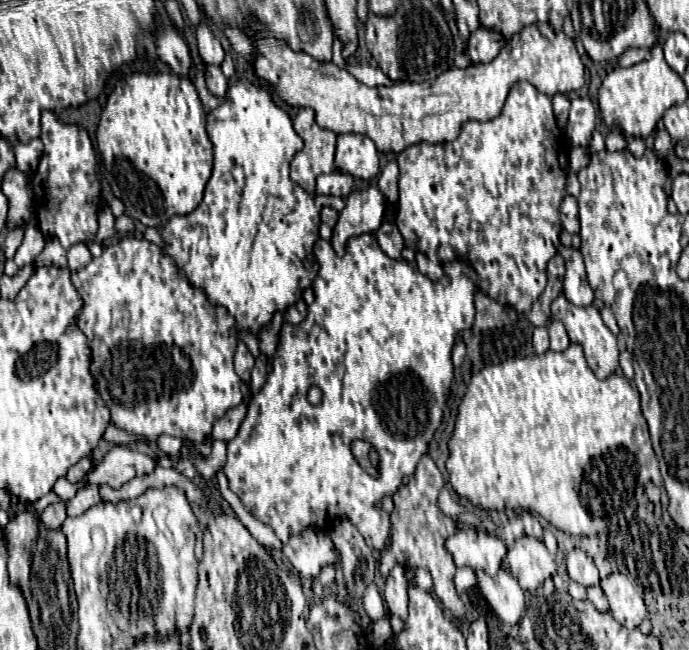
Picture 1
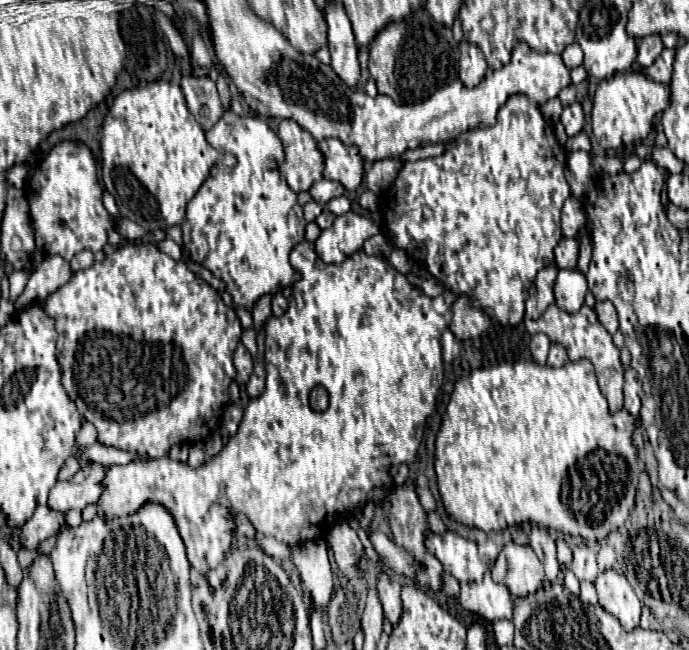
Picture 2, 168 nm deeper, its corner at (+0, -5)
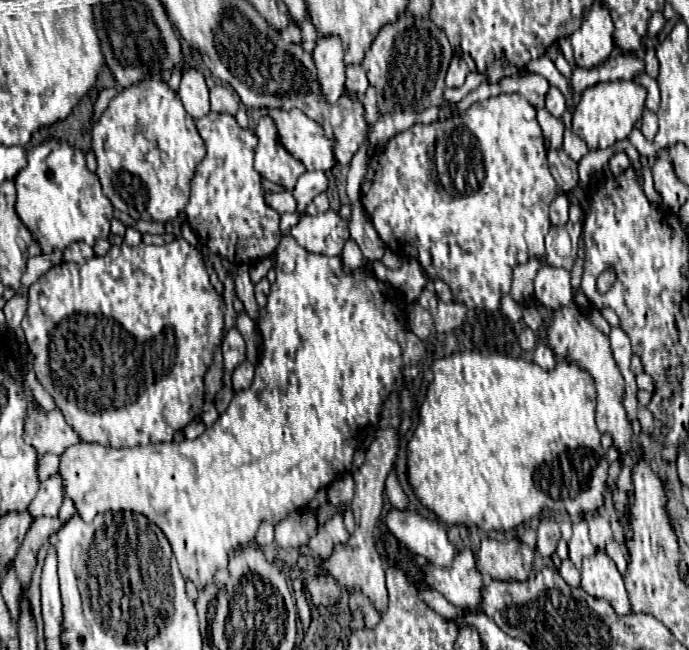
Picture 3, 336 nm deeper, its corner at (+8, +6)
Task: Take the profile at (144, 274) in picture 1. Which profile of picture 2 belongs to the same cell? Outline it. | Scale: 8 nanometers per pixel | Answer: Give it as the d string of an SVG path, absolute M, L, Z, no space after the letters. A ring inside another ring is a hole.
M124 243L124 247L118 247L114 249L114 253L106 255L104 261L96 261L92 267L74 273L66 285L56 289L48 297L46 311L56 321L58 355L60 355L60 365L64 367L64 379L62 379L64 389L68 391L68 397L80 407L80 413L84 415L84 419L90 421L98 429L100 443L118 447L124 451L136 451L140 455L158 459L158 457L164 457L174 443L202 441L218 427L218 421L224 409L228 407L228 387L236 379L232 355L234 355L236 345L240 343L242 327L240 327L240 319L234 307L224 305L220 295L216 295L216 291L208 283L196 277L186 267L184 261L174 261L170 255L162 253L154 243Z

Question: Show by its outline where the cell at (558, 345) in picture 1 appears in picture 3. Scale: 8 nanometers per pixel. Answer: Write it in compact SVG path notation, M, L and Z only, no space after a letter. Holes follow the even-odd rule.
M538 344L534 350L534 362L542 368L542 370L552 370L554 368L554 356L552 350L546 344Z

